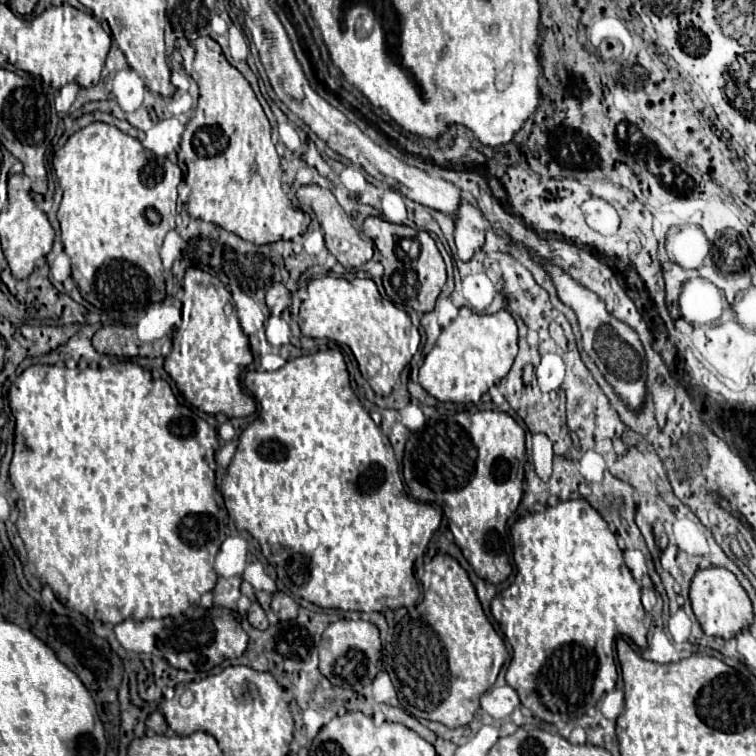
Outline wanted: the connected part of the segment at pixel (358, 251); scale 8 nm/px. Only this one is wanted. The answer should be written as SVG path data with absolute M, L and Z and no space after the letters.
M305 185L297 189L297 199L301 205L311 205L317 221L323 227L323 235L325 235L325 245L329 249L329 253L345 267L345 269L359 269L361 265L365 265L371 257L373 257L373 245L371 241L363 239L355 227L351 225L347 213L341 209L341 205L337 203L335 195L329 189L321 189L319 185Z

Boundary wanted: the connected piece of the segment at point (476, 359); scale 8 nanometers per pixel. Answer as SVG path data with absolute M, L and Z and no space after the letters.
M467 307L445 327L435 347L425 357L419 369L421 387L439 401L477 403L489 387L497 385L511 369L517 355L517 325L511 313L499 311L495 315L477 315Z

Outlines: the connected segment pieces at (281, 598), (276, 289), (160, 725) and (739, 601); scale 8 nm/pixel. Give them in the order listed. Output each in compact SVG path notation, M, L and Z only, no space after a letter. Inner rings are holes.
M277 591L273 595L273 601L271 601L271 611L281 619L281 621L287 621L287 619L295 619L297 615L297 609L299 605L287 595L287 593L281 593Z
M273 283L269 289L267 289L267 307L271 311L271 315L279 315L285 307L291 305L291 293L285 289L283 283Z
M153 711L153 713L149 715L147 727L153 729L155 733L165 733L165 731L167 731L167 721L165 721L165 717L161 715L161 711Z
M725 567L699 569L691 579L689 599L693 605L693 613L695 613L697 621L701 623L705 635L729 639L729 637L741 633L743 629L747 629L753 621L753 607L751 607L751 601L747 597L745 589L739 585L737 577L731 571L727 571Z

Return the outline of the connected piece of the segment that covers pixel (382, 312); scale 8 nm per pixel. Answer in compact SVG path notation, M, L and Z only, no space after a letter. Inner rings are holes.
M327 275L313 279L307 293L309 297L301 303L299 311L301 333L305 337L325 337L349 345L359 363L361 375L369 381L375 395L387 397L398 383L403 367L419 349L421 337L409 315L389 299L383 299L371 279L347 281L343 277Z

